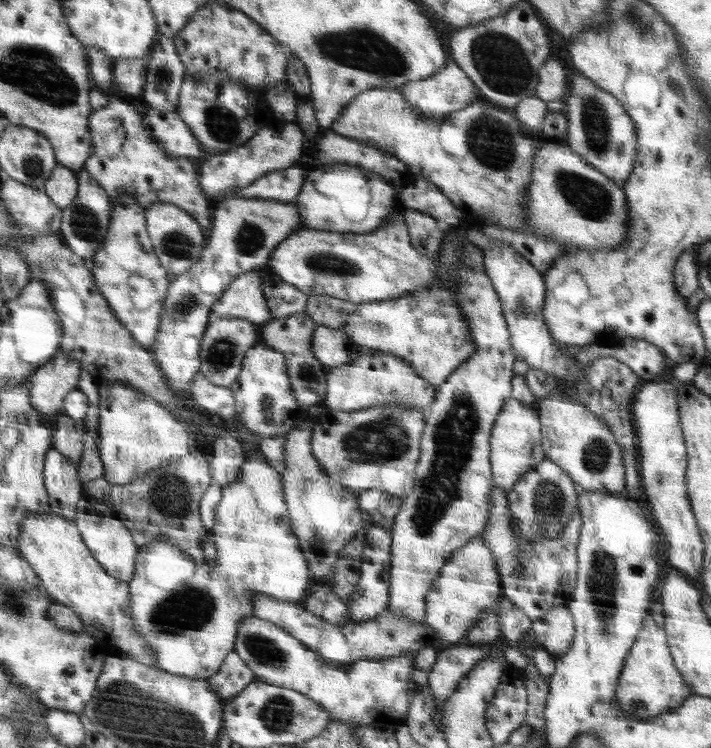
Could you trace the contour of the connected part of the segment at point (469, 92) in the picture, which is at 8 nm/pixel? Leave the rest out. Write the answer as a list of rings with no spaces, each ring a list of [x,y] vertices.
[[[452,60],[444,69],[440,69],[438,73],[424,80],[412,81],[401,86],[402,94],[405,95],[406,102],[416,110],[422,118],[430,118],[430,120],[441,121],[450,113],[456,113],[465,109],[469,103],[474,102],[478,98],[476,88],[472,86],[470,77],[464,74],[464,68]]]

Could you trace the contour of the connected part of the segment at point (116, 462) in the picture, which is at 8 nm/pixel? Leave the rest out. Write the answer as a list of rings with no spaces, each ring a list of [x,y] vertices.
[[[100,383],[99,399],[98,451],[104,465],[102,477],[108,482],[130,484],[162,464],[185,457],[194,446],[186,423],[176,418],[154,397],[140,393],[128,384]]]

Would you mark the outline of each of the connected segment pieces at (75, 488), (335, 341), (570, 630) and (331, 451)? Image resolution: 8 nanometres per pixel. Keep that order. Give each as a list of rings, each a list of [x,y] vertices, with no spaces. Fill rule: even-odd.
[[[49,450],[44,464],[45,486],[51,511],[66,519],[74,519],[77,504],[84,497],[77,469],[58,450]]]
[[[317,326],[313,334],[313,351],[328,371],[354,361],[359,348],[344,331]]]
[[[567,605],[550,608],[544,616],[533,621],[531,629],[535,632],[536,642],[556,659],[569,652],[577,634],[572,611]]]
[[[408,403],[374,405],[352,411],[326,411],[313,426],[313,454],[331,479],[350,487],[354,493],[380,489],[404,499],[413,492],[421,458],[421,436],[426,412]]]

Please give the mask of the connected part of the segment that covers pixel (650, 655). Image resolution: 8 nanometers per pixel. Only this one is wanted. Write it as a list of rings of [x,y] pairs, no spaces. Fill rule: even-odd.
[[[652,617],[646,618],[646,630],[642,630],[638,646],[630,650],[630,658],[625,660],[617,690],[618,706],[628,711],[636,720],[647,720],[665,713],[670,708],[678,708],[688,696],[693,695],[673,660],[665,629],[654,628],[654,624],[656,623]]]

